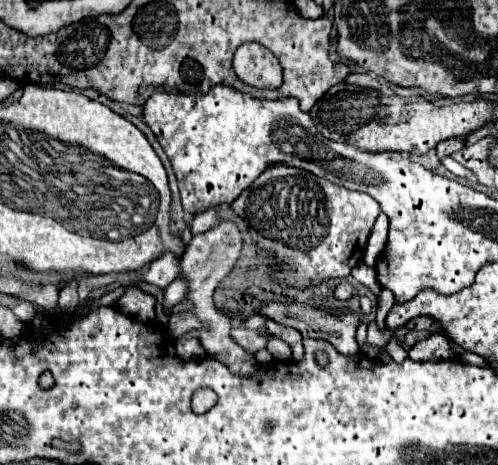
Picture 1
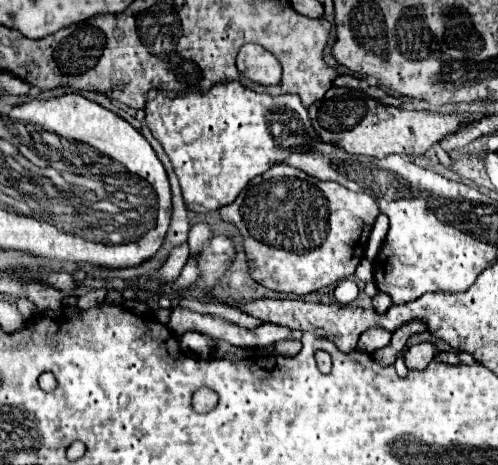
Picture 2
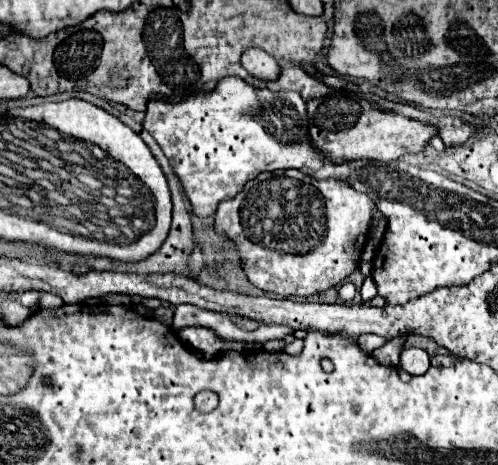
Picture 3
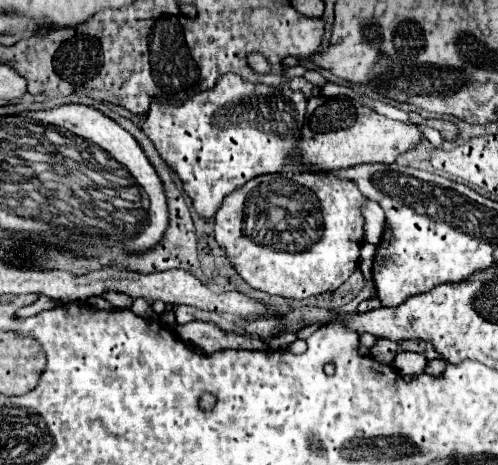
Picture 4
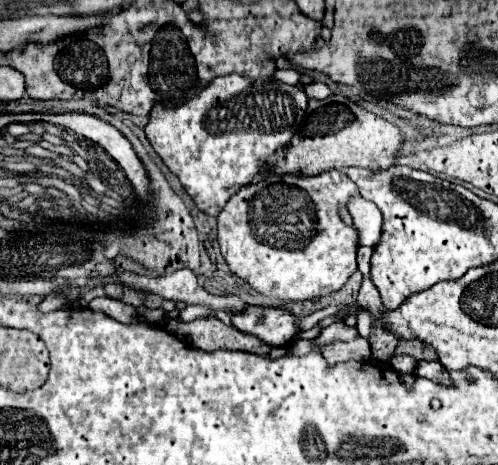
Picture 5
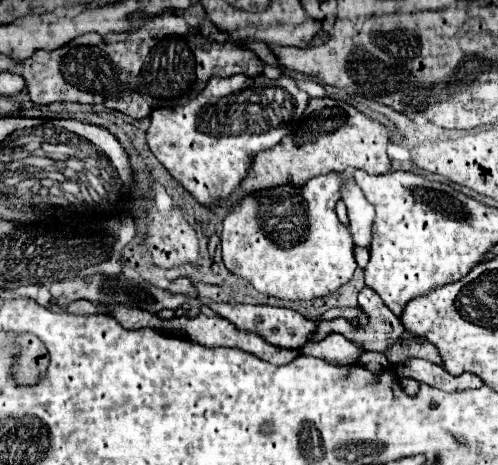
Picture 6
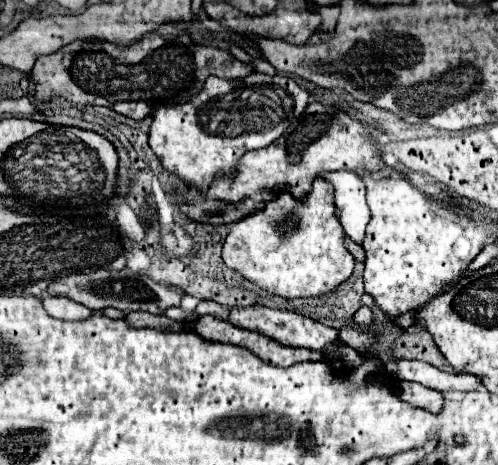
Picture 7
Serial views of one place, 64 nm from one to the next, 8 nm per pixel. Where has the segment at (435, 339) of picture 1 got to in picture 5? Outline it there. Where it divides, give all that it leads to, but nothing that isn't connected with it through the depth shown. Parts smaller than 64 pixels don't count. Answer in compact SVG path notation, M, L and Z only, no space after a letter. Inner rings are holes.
M394 356L394 358L390 360L390 366L392 366L398 374L410 374L410 372L414 372L416 360L410 358L410 356Z

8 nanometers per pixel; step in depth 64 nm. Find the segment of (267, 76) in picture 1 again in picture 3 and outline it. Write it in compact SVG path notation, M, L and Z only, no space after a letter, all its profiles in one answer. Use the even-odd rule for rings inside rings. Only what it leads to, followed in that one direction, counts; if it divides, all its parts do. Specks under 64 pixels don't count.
M248 48L242 56L242 64L250 74L254 74L256 78L262 78L262 80L276 80L276 76L280 74L276 60L272 60L272 56L268 56L260 48Z

